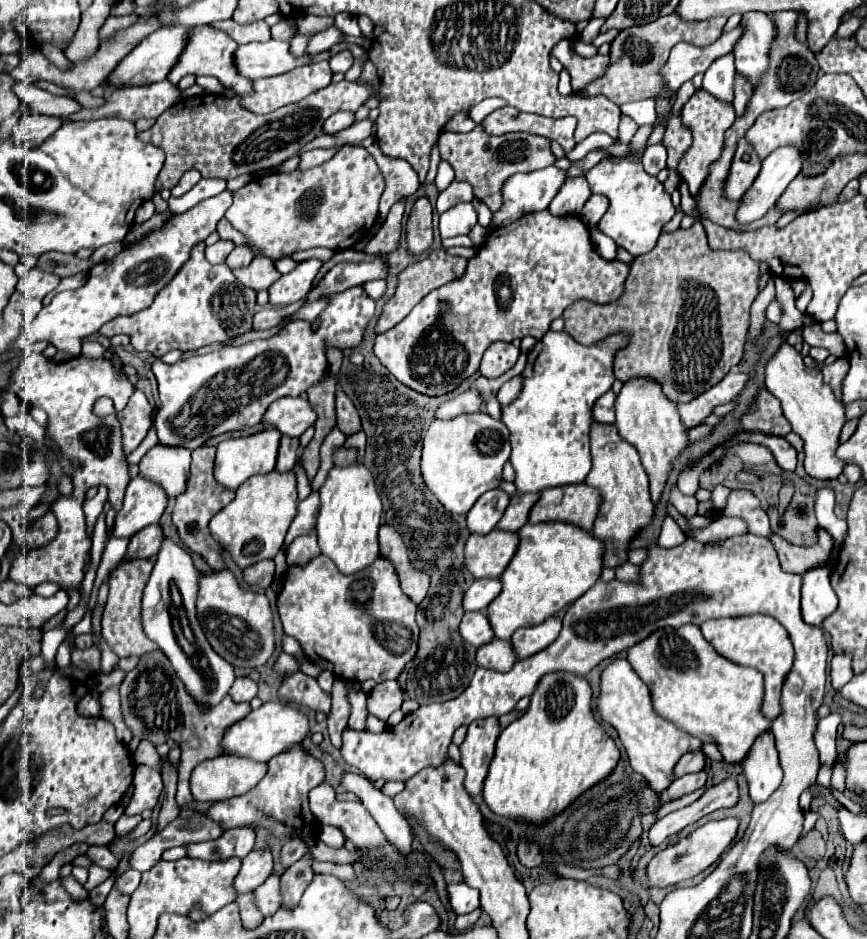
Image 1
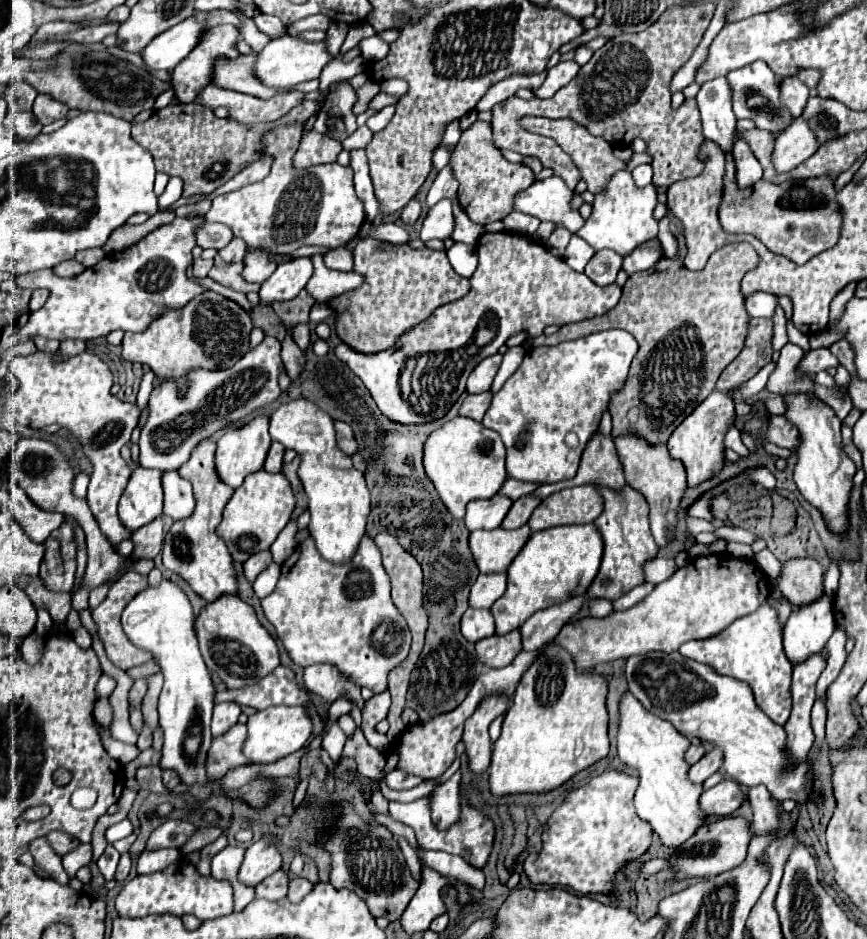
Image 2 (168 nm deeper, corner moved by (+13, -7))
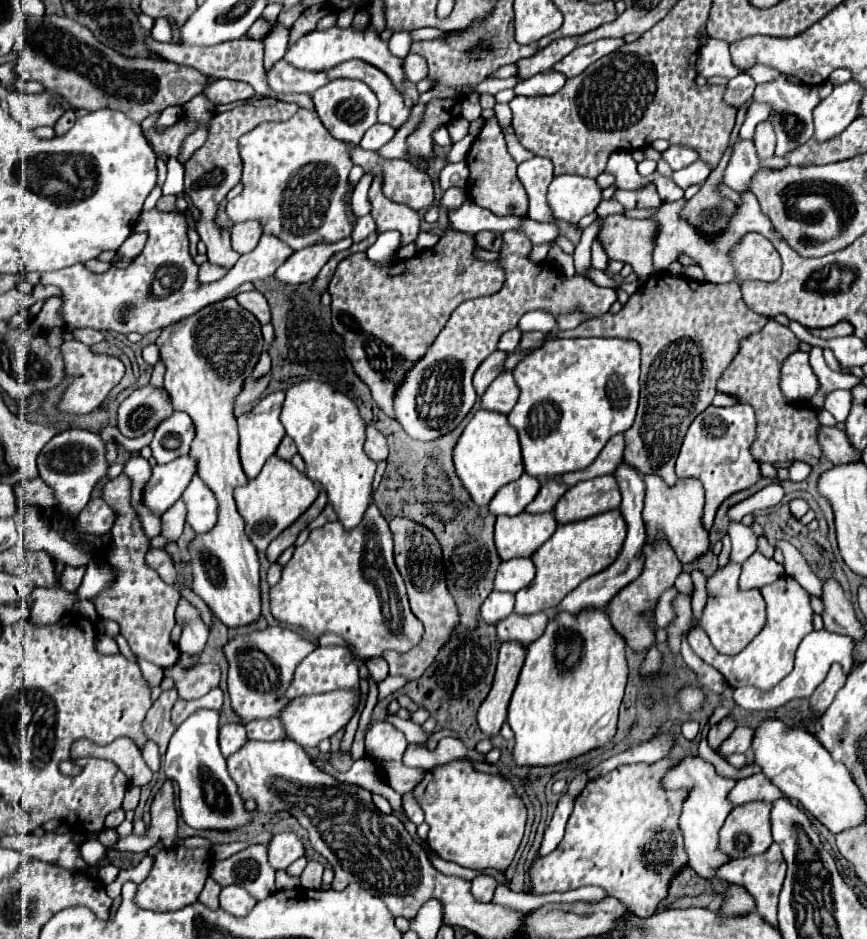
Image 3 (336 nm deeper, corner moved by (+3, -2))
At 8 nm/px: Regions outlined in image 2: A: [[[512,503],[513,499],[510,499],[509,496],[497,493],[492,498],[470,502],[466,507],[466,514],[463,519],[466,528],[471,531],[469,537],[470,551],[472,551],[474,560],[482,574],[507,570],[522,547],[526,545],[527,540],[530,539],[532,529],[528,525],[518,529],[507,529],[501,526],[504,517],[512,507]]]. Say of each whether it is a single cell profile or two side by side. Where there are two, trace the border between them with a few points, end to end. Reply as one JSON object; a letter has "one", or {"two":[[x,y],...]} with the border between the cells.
{"A":{"two":[[500,524],[492,529],[479,528],[471,531]]}}

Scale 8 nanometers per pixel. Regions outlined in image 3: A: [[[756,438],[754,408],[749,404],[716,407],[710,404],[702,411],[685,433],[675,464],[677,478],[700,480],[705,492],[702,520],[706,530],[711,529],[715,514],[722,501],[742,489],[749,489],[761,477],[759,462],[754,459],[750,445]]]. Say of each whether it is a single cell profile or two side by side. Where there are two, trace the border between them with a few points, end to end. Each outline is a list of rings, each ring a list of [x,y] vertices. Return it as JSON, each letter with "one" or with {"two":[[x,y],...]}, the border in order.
{"A":"one"}

